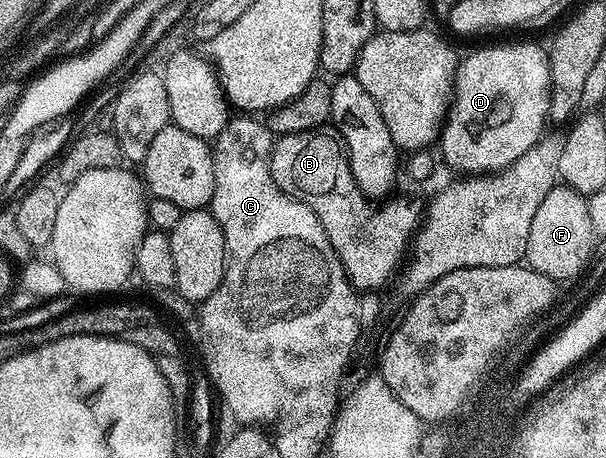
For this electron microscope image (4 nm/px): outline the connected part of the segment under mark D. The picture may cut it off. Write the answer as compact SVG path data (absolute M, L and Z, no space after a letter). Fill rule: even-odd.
M500 44L497 48L480 48L477 52L470 53L465 60L463 57L462 63L456 70L452 103L438 141L438 149L440 148L441 152L439 152L439 155L442 160L442 155L444 155L445 162L456 171L456 174L491 174L500 172L503 168L509 168L515 160L522 158L522 154L526 154L526 150L530 150L530 146L537 144L540 141L540 137L545 135L546 128L544 128L544 123L549 123L550 120L548 103L550 102L551 93L548 53L543 47L540 49L536 44Z

